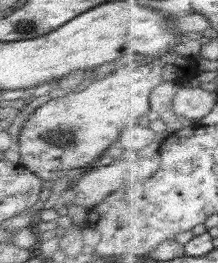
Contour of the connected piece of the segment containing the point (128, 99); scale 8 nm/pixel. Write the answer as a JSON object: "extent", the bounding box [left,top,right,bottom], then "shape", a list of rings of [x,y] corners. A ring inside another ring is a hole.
{"extent":[16,51,201,182],"shape":[[[175,51],[151,63],[119,63],[107,72],[105,78],[87,82],[69,95],[51,98],[28,116],[16,144],[21,153],[19,164],[35,173],[43,182],[53,182],[66,178],[69,170],[86,170],[96,165],[95,161],[105,160],[97,157],[108,159],[116,153],[117,142],[124,128],[137,128],[142,122],[153,120],[151,97],[154,89],[167,81],[186,86],[201,72],[197,58]]]}

